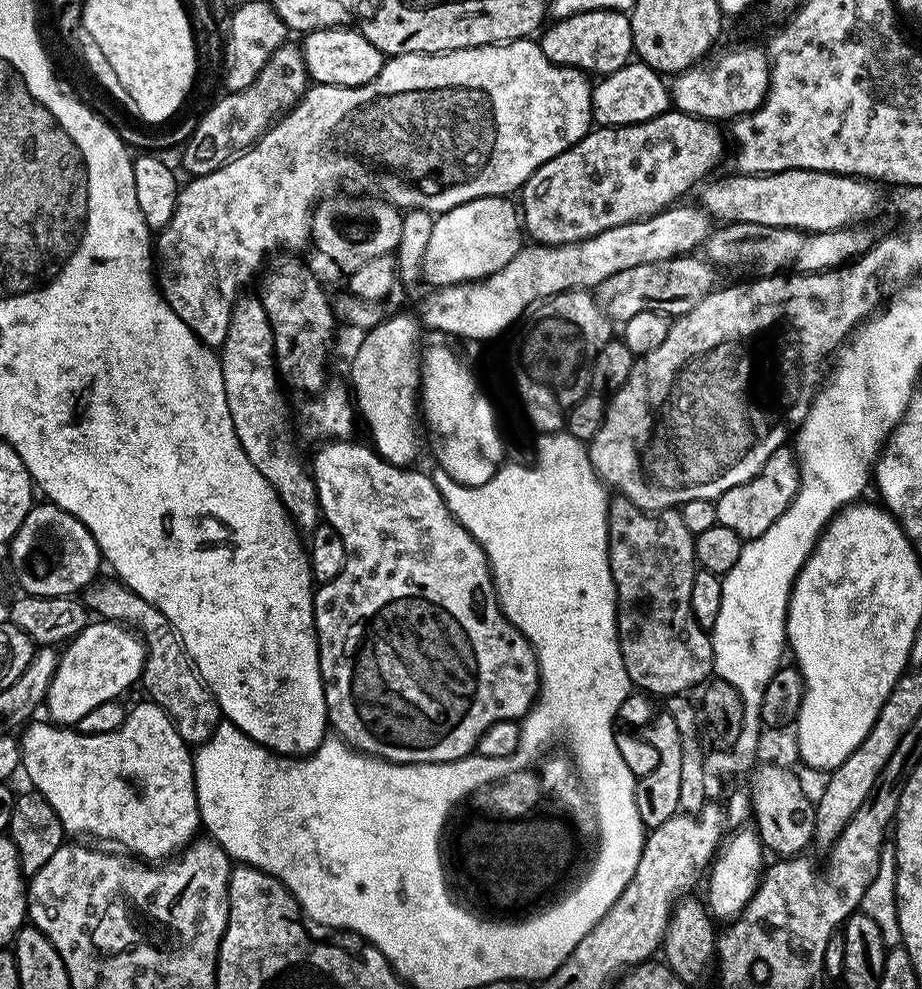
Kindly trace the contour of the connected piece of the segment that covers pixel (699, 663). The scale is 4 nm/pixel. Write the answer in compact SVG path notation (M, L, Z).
M613 495L608 502L608 565L616 587L616 637L633 685L652 698L679 696L695 684L703 685L714 672L712 638L705 628L698 626L690 606L690 590L698 571L696 542L692 532L686 530L679 510L643 512L625 496Z

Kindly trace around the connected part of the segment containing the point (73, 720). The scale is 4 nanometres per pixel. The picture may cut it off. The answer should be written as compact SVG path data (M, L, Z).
M108 618L101 619L99 622L101 624L96 624L96 622L87 624L73 640L67 641L63 649L65 652L59 653L60 661L48 687L46 716L49 721L61 726L79 725L79 720L86 719L95 708L110 703L115 696L122 695L135 680L137 683L141 679L144 671L144 645L139 635L133 634L125 625Z

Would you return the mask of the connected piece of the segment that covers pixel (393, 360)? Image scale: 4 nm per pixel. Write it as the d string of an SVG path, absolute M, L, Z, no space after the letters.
M415 315L412 316L394 316L390 320L388 318L383 319L374 328L369 328L363 333L364 341L356 348L356 357L352 360L352 386L356 390L356 396L354 392L354 402L358 407L358 416L364 419L364 424L368 427L368 432L372 435L370 439L371 447L375 448L376 452L386 462L391 464L398 464L401 466L411 465L412 459L416 456L416 416L418 420L418 405L421 403L421 385L422 377L424 375L425 368L425 349L420 349L420 332L422 333L422 325Z

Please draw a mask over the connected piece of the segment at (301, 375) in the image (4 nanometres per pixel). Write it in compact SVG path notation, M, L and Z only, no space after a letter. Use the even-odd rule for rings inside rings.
M280 254L275 257L276 261L271 261L272 269L270 264L263 273L264 285L258 289L258 295L274 330L276 366L280 369L281 377L287 383L289 380L300 392L323 393L338 321L333 301L330 296L328 300L319 278L296 256L299 255Z

